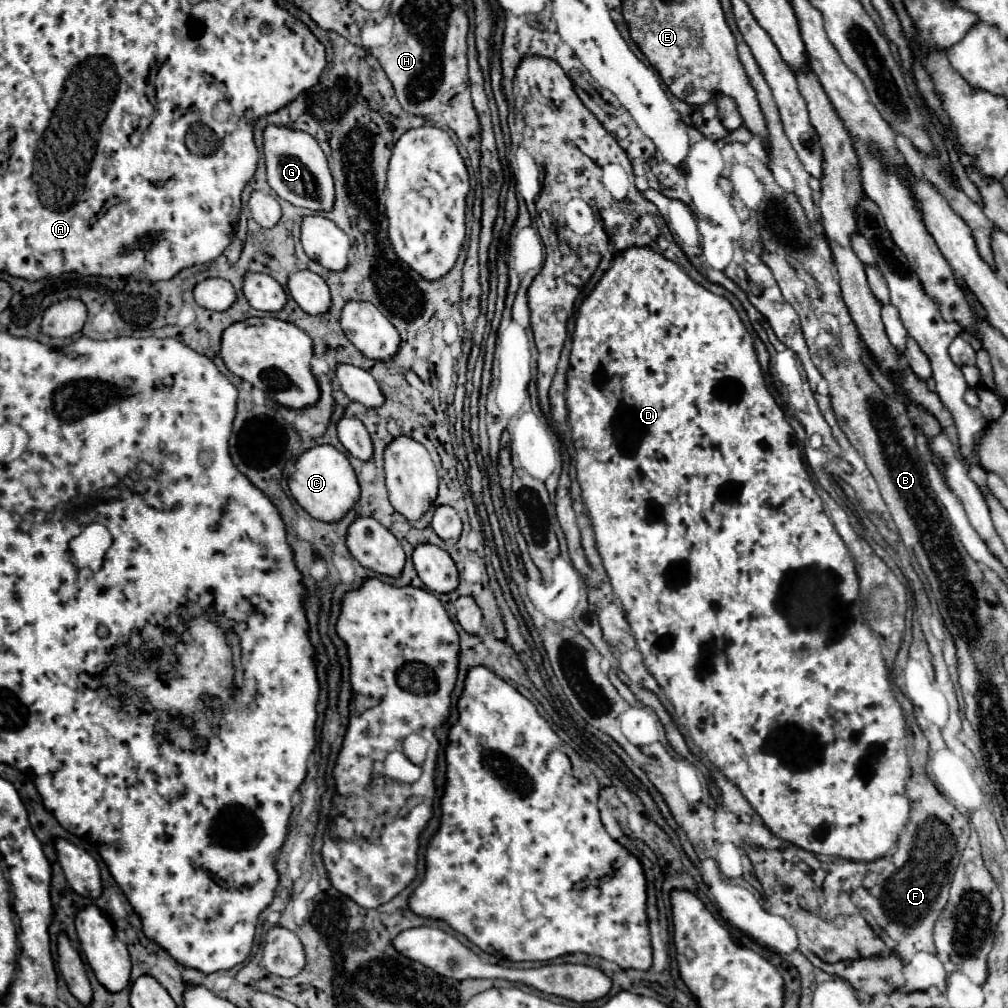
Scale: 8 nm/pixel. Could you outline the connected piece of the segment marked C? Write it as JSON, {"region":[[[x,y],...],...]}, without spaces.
{"region":[[[317,445],[305,451],[297,463],[297,471],[289,477],[289,489],[295,501],[315,519],[325,523],[341,521],[347,511],[359,501],[359,483],[349,459],[331,445]]]}

